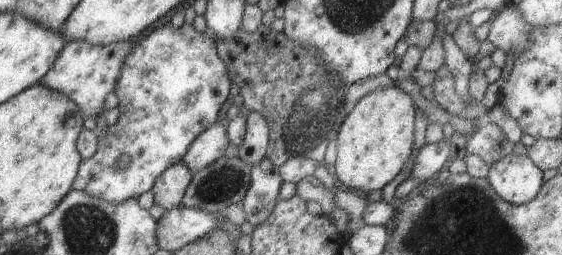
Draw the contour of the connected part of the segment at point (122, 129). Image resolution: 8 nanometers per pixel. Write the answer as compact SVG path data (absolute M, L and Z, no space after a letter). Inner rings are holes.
M166 22L156 29L154 29L148 36L144 36L131 46L131 51L125 56L123 60L119 79L114 85L113 91L118 98L117 108L119 110L119 115L117 120L113 125L108 125L107 128L102 129L97 134L97 149L94 154L87 159L81 159L78 163L77 173L72 181L72 189L75 191L85 192L87 195L92 195L93 197L98 197L103 201L108 201L109 203L118 204L122 201L128 200L129 198L137 199L142 192L150 190L153 187L154 179L166 170L170 165L180 163L182 156L188 150L190 143L194 140L195 136L198 136L201 132L204 132L206 128L212 126L216 123L216 118L218 118L218 110L222 103L227 100L228 90L230 90L231 80L227 75L227 68L224 61L218 56L215 42L206 32L200 32L194 28L192 24L182 23L178 28L173 28L169 22ZM125 154L130 158L128 165L120 170L120 172L114 171L114 162L121 155Z

